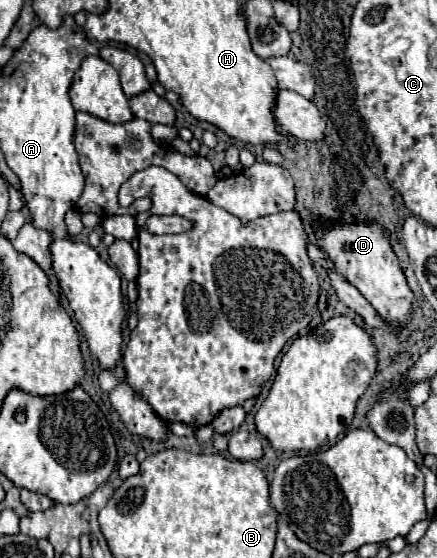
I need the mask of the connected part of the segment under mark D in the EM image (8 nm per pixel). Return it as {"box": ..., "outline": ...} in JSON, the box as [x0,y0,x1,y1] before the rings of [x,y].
{"box":[317,224,413,324],"outline":[[[341,224],[329,230],[319,228],[317,240],[323,252],[331,258],[335,270],[347,278],[369,302],[371,306],[391,324],[401,324],[409,318],[413,292],[407,286],[407,280],[399,268],[399,262],[387,242],[385,230],[377,224]]]}

